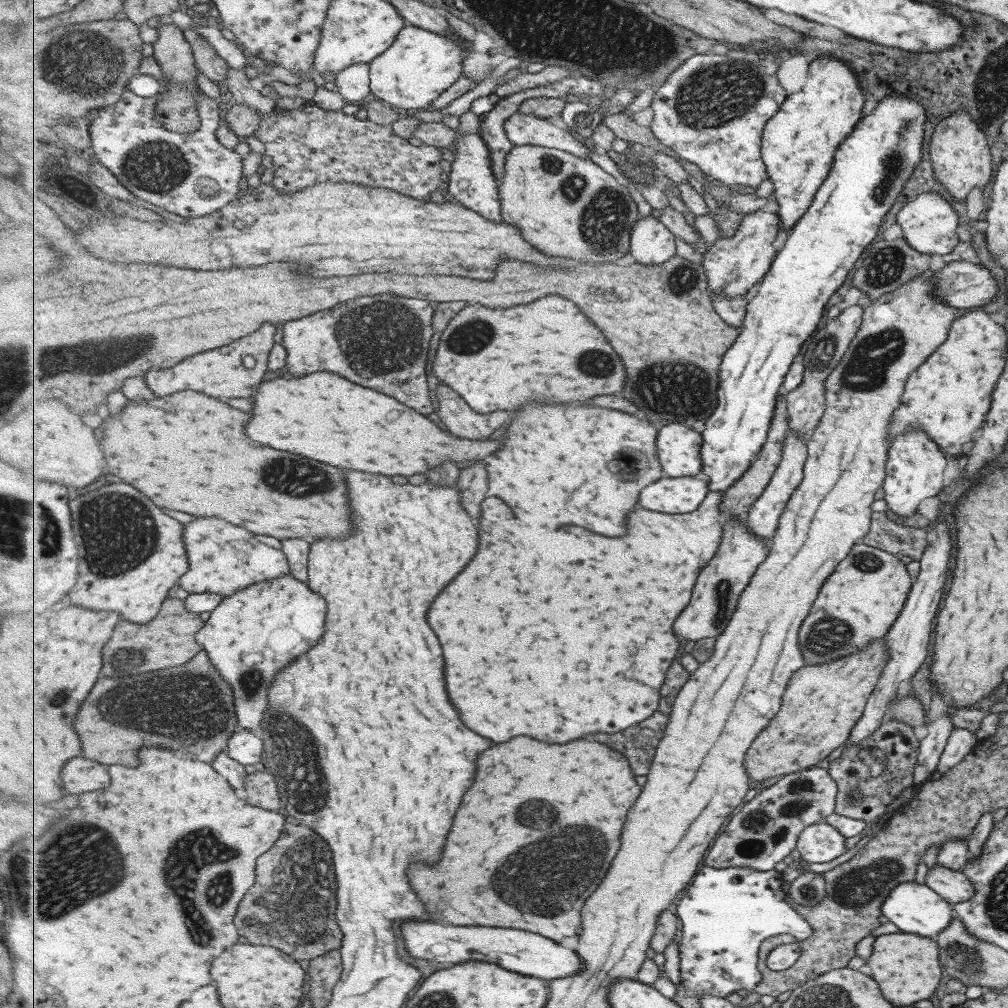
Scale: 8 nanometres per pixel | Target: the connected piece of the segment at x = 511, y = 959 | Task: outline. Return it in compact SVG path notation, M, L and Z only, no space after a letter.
M403 922L401 934L405 948L413 958L435 960L435 962L467 962L467 960L485 960L495 962L507 970L517 970L533 976L537 980L549 982L559 978L568 978L578 974L585 967L585 961L576 950L565 948L553 939L541 934L513 930L513 928L481 928L481 926L443 926L437 922Z

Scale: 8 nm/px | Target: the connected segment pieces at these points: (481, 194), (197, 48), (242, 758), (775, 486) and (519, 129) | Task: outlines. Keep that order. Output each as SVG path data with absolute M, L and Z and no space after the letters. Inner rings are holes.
M480 133L460 134L454 140L454 148L456 148L454 161L451 163L450 172L446 175L450 194L453 198L461 200L461 204L467 204L467 208L483 212L483 216L487 216L489 220L503 220L502 198L499 198L501 184L499 178L494 175L493 152L486 140L483 140Z
M185 29L184 35L191 43L196 58L196 66L201 73L215 84L219 84L219 82L225 84L229 64L216 52L214 46L195 29Z
M249 729L233 733L227 748L228 753L241 764L261 767L264 764L264 740L261 735Z
M792 430L788 431L786 446L783 451L783 461L779 464L773 475L773 480L768 484L764 493L758 498L758 502L751 507L749 514L745 517L746 525L757 536L773 539L778 532L782 514L791 500L791 493L802 479L802 469L806 460L806 440L808 434L796 436Z
M517 111L507 119L504 129L509 140L517 146L539 145L589 158L589 148L583 141L577 140L567 129L557 128L543 117Z

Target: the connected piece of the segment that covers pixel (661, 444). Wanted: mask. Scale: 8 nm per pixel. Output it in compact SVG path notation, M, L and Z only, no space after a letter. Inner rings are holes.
M669 423L660 428L657 445L667 477L703 476L702 447L704 436L690 426Z

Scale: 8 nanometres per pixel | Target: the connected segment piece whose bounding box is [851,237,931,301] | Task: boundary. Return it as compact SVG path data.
M903 237L894 240L881 239L878 242L869 243L867 252L862 252L855 261L855 273L851 284L873 301L882 294L895 290L901 283L923 274L929 268L929 260L931 260L929 255L914 251Z

